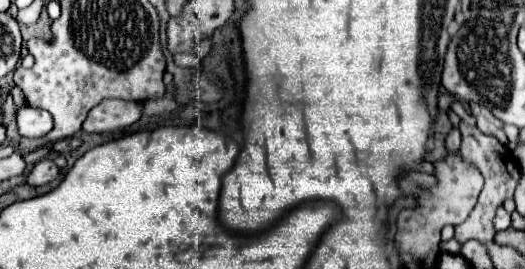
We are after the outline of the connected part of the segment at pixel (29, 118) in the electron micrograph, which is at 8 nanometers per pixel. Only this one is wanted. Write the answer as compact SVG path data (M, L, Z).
M23 107L17 111L17 127L23 137L43 137L53 129L53 119L43 109Z

